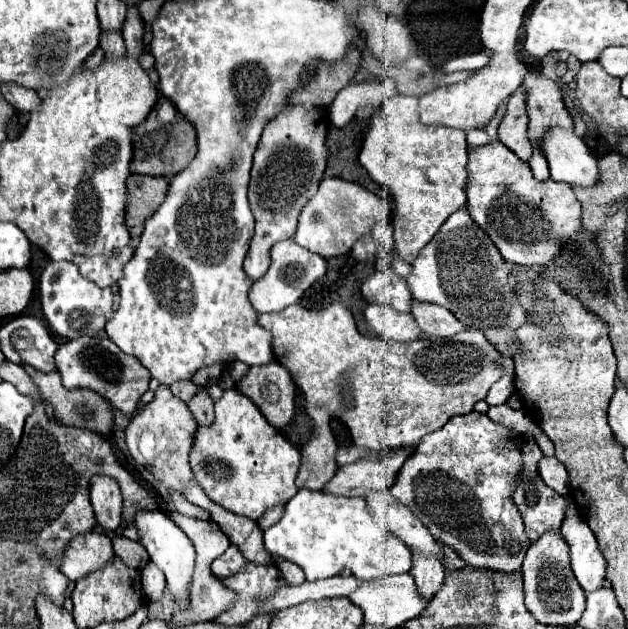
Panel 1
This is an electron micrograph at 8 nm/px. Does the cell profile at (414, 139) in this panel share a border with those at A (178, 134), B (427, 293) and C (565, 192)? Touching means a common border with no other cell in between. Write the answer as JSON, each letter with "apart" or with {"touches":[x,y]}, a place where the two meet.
{"A":"apart","B":{"touches":[437,232]},"C":{"touches":[466,177]}}

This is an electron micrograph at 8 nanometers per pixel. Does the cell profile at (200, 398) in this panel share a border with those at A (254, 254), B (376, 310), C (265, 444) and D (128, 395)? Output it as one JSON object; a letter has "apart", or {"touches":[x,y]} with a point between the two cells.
{"A":"apart","B":"apart","C":{"touches":[213,417]},"D":"apart"}

